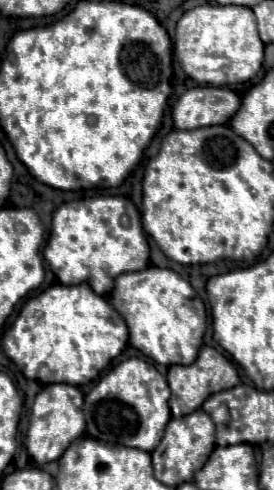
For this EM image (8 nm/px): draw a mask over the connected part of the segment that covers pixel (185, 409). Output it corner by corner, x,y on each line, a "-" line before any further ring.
202,347
198,359
192,365
172,365
168,369
168,385
172,389
172,397
170,397
172,417
178,419
182,415
198,411
212,393
236,387
238,383
240,383
240,379
238,379
238,373
236,373
236,367
232,365
232,361
228,357
224,357
220,351
216,351
214,347

